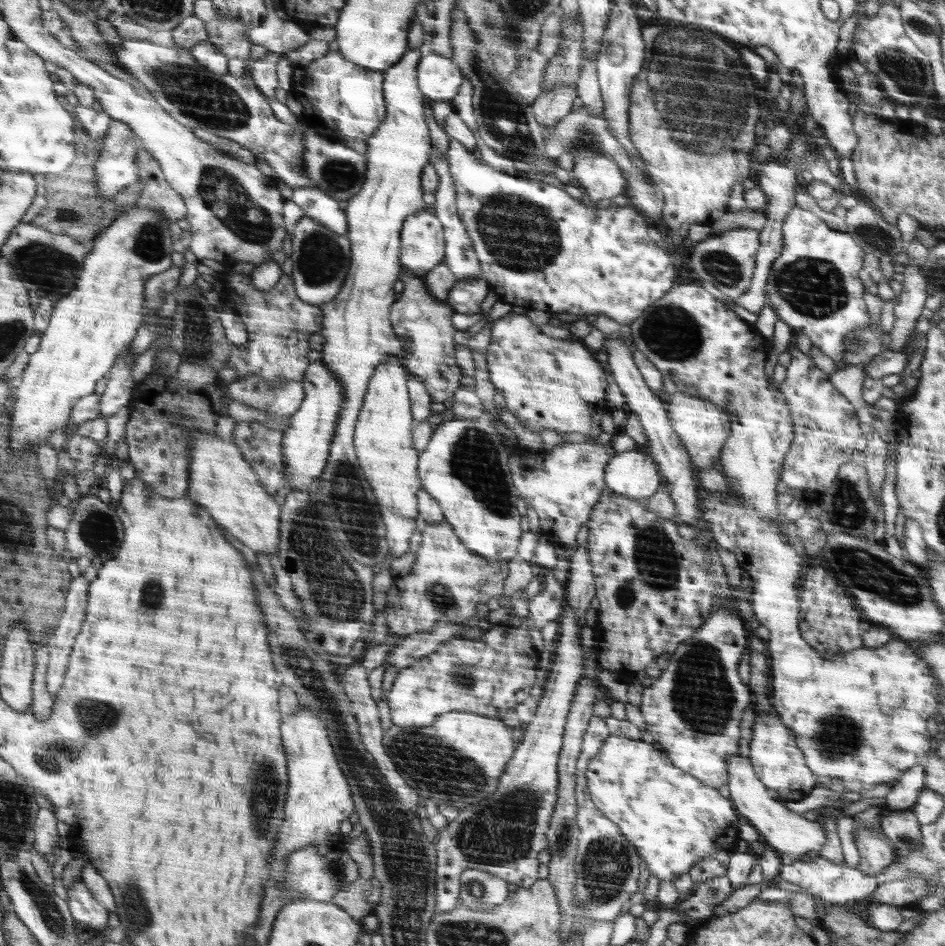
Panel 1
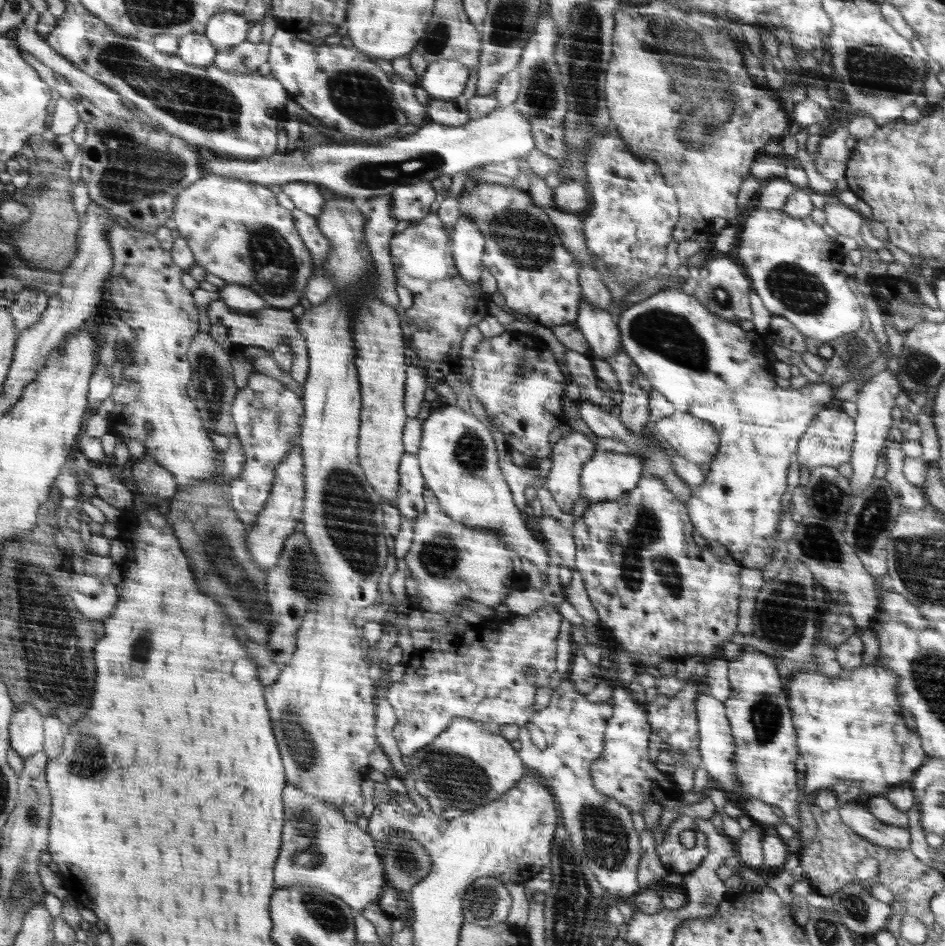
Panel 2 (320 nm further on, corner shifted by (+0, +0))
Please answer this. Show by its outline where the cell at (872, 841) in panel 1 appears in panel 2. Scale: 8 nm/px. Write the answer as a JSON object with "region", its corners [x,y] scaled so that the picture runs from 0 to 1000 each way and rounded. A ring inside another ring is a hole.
{"region":[[[908,847],[892,849],[887,855],[890,866],[921,892],[940,899],[963,900],[962,876],[927,865],[914,849]]]}

